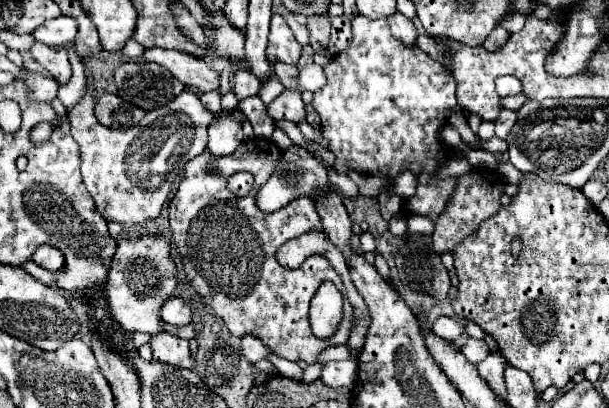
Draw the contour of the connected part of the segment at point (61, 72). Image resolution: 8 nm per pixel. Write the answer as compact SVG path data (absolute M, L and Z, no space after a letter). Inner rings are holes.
M36 43L30 49L30 53L58 81L58 85L68 83L68 77L72 77L72 69L70 69L70 61L68 61L66 51L52 51L44 43Z

